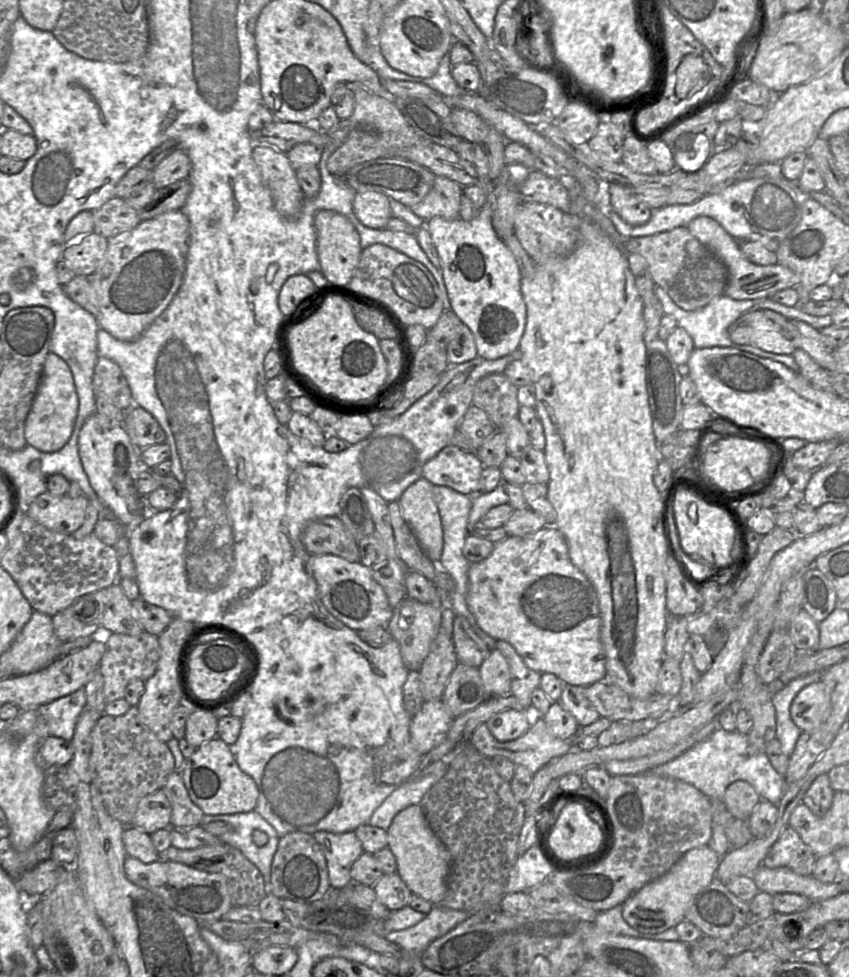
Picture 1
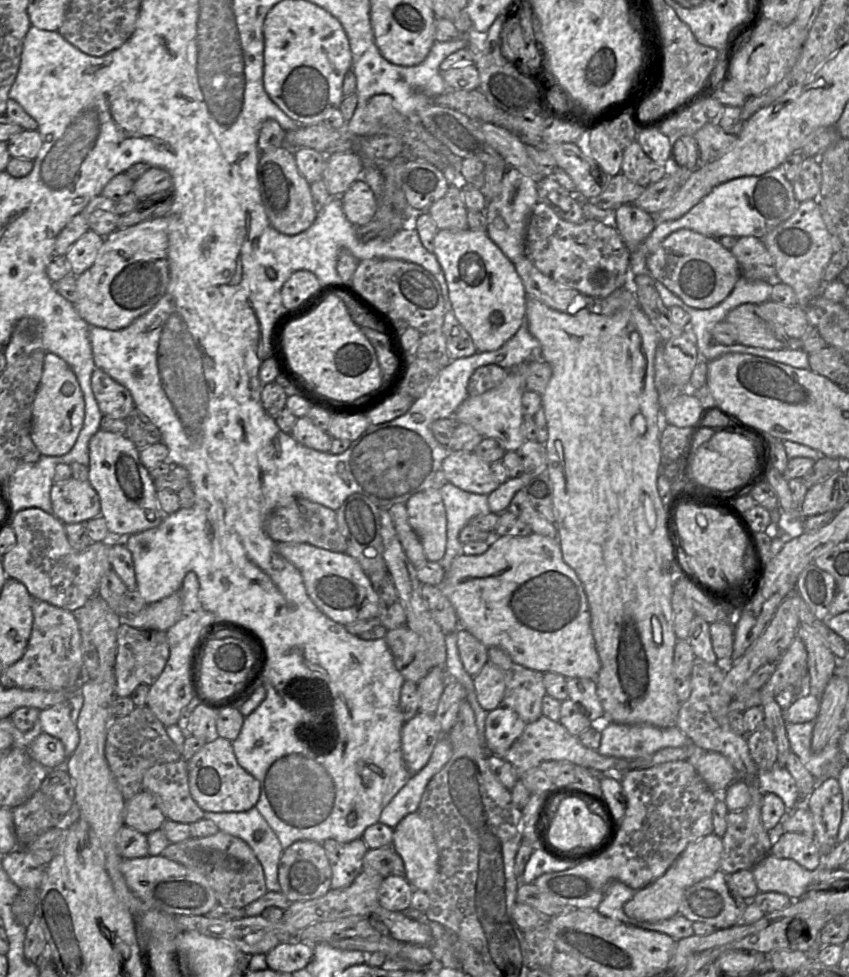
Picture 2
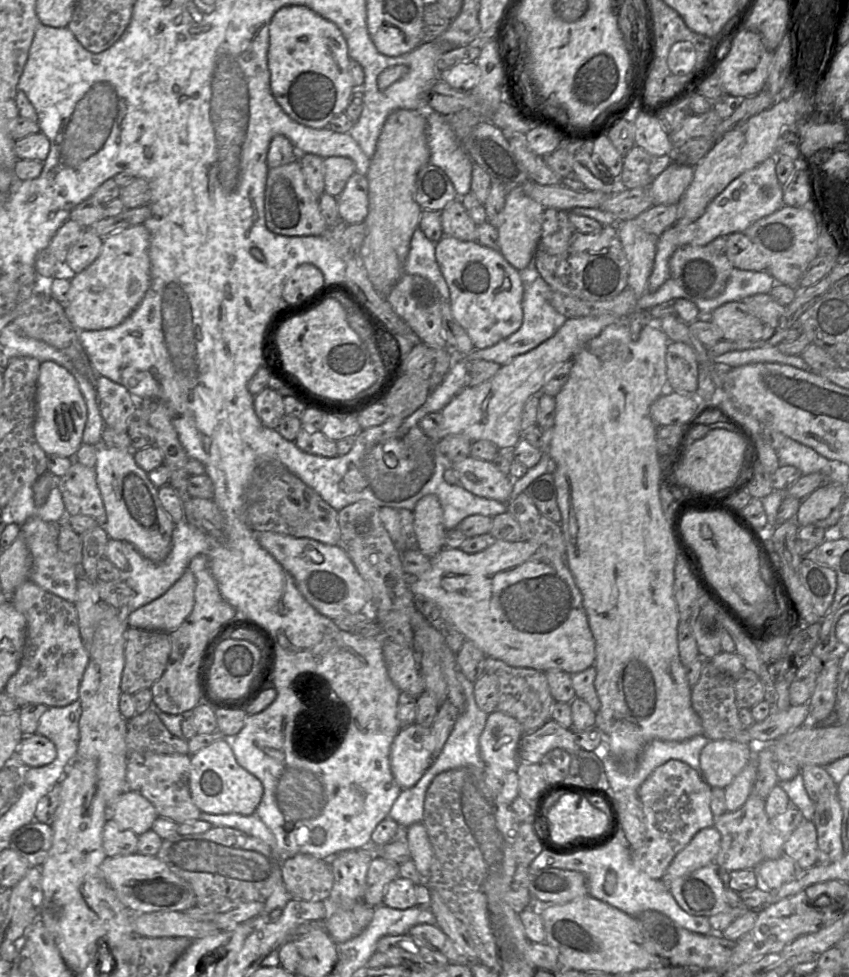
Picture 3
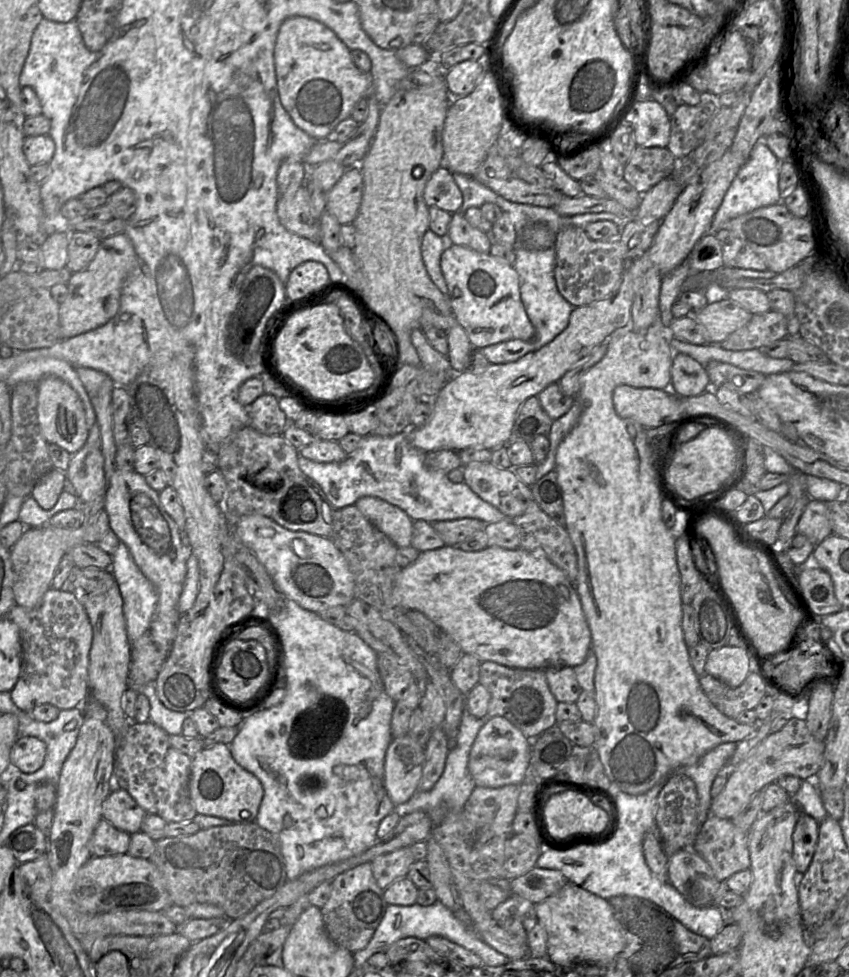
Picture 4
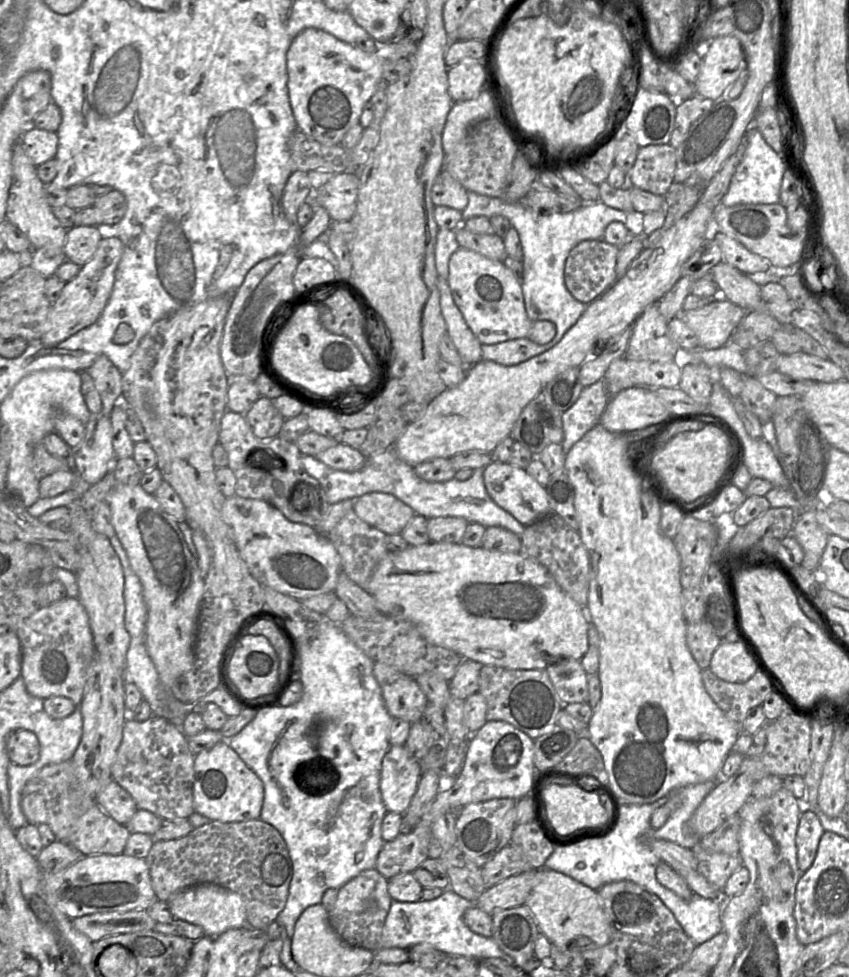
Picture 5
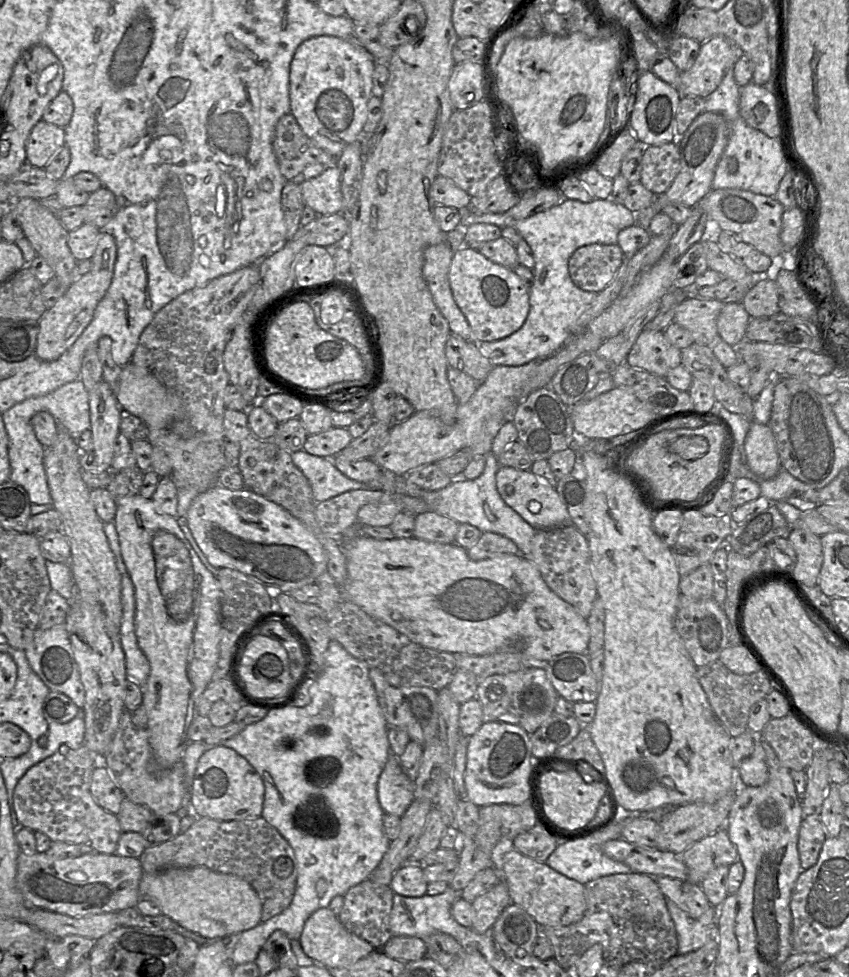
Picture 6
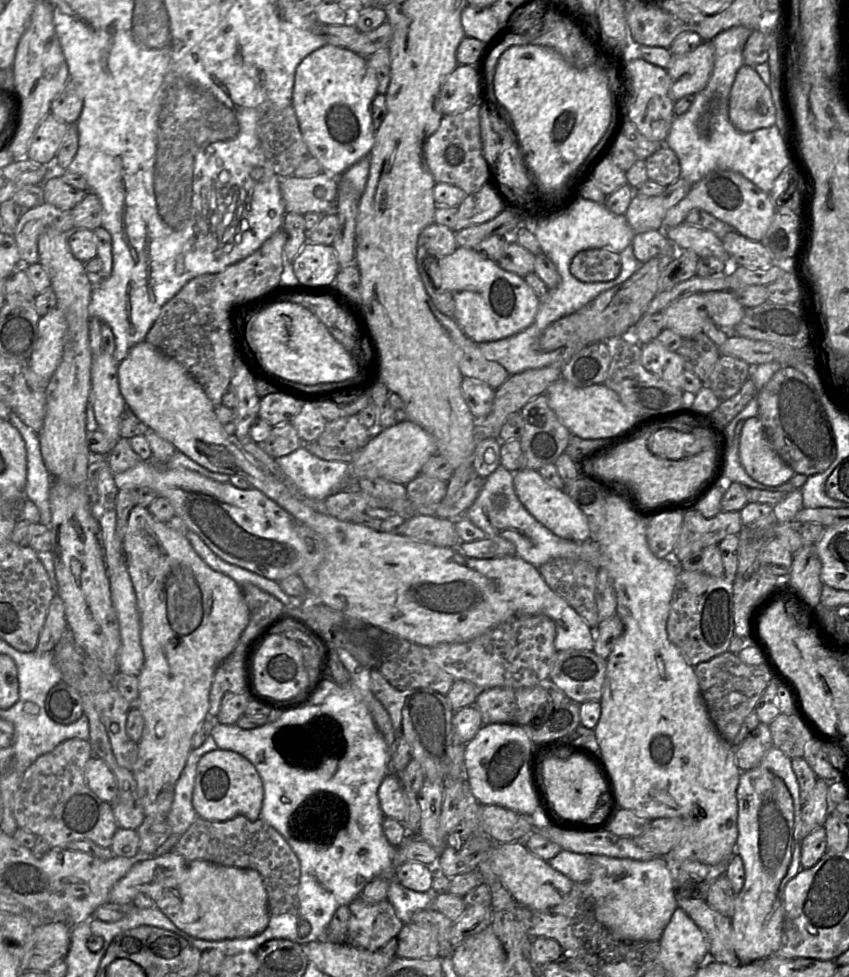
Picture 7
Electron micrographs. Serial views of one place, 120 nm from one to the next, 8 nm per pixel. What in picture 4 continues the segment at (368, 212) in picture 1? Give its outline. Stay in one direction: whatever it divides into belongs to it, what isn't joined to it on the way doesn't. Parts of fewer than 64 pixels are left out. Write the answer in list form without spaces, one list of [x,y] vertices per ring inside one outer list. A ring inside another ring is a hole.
[[[359,166],[347,168],[327,192],[327,210],[340,225],[351,224],[358,214],[362,193],[363,179]]]

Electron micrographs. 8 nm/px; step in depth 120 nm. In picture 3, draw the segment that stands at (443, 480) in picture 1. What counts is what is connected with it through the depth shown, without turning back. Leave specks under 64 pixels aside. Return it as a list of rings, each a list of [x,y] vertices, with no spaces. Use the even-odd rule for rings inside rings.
[[[468,456],[456,462],[451,467],[457,473],[460,486],[470,493],[486,499],[496,500],[500,503],[508,503],[513,490],[514,480],[510,475],[505,475],[499,471],[492,462]]]

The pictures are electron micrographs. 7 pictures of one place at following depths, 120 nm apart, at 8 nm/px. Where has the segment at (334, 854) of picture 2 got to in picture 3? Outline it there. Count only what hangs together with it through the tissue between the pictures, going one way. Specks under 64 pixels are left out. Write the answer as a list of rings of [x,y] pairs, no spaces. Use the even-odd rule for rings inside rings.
[[[370,847],[340,852],[329,862],[333,873],[333,886],[328,898],[323,901],[326,910],[324,925],[336,943],[343,943],[358,936],[373,919],[376,907],[368,906],[364,902],[368,868],[376,856]]]

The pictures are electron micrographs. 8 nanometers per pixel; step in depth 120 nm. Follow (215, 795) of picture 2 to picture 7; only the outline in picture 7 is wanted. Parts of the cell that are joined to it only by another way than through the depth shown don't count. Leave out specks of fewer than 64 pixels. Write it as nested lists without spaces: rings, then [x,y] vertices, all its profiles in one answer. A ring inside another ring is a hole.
[[[217,748],[205,753],[198,762],[192,801],[198,817],[206,820],[226,821],[236,816],[256,820],[260,818],[263,803],[263,783],[248,759],[237,752]]]

